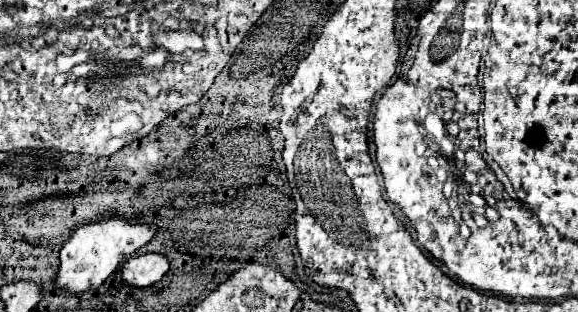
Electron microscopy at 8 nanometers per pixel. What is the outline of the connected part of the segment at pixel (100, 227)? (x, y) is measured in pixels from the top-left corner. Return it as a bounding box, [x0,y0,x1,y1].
[53,217,157,295]

